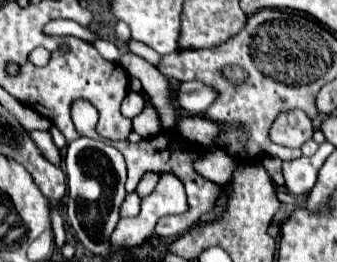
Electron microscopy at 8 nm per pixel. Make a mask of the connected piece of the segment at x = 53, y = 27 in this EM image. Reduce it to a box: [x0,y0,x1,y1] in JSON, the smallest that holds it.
[43,19,97,43]

